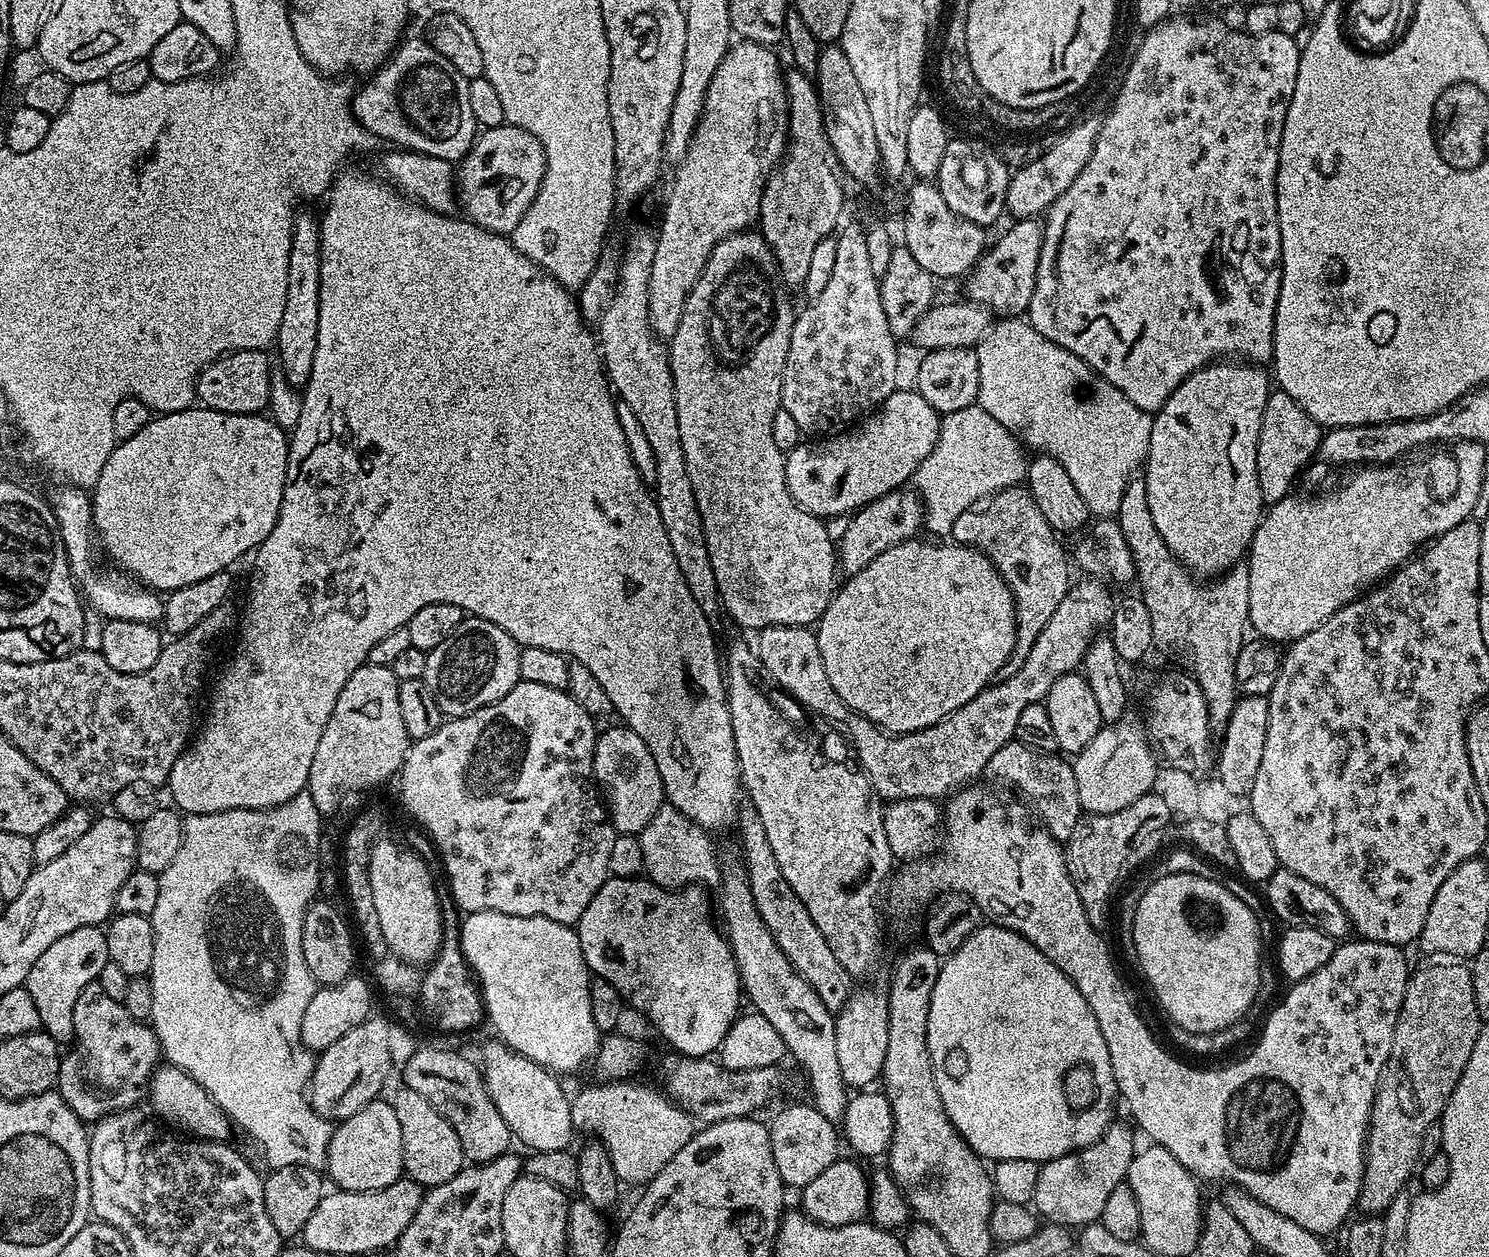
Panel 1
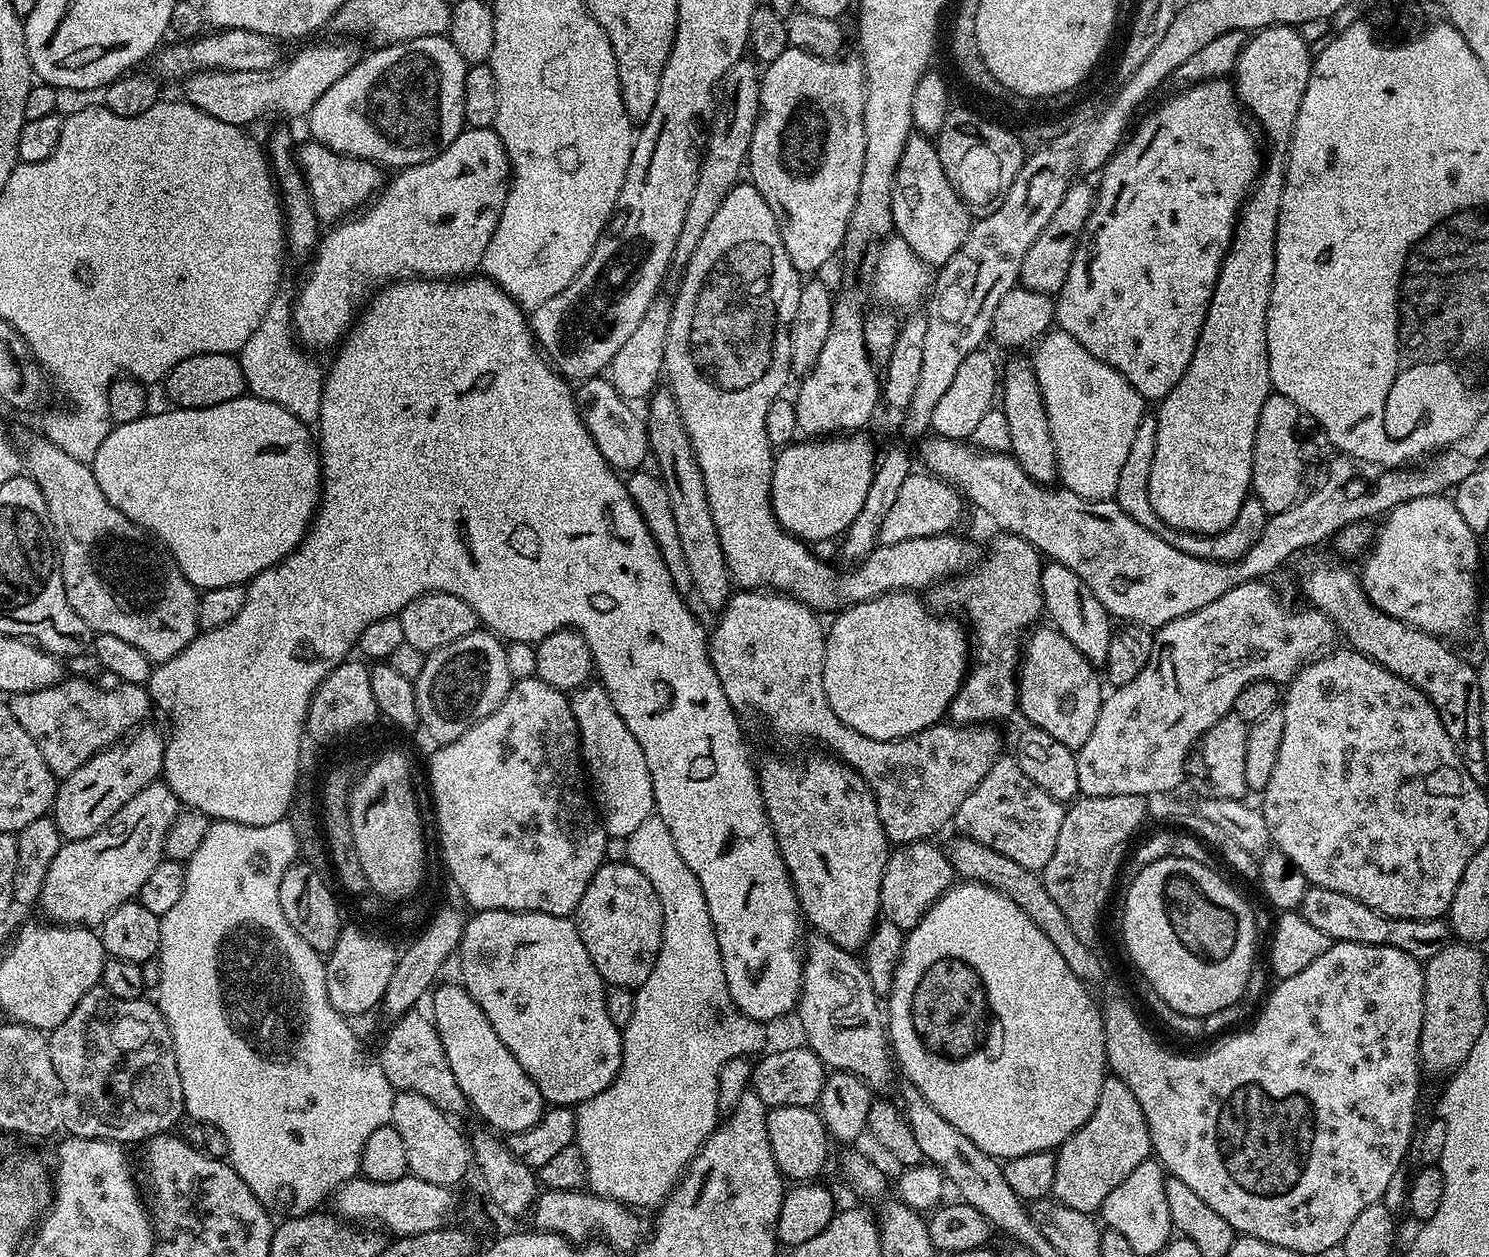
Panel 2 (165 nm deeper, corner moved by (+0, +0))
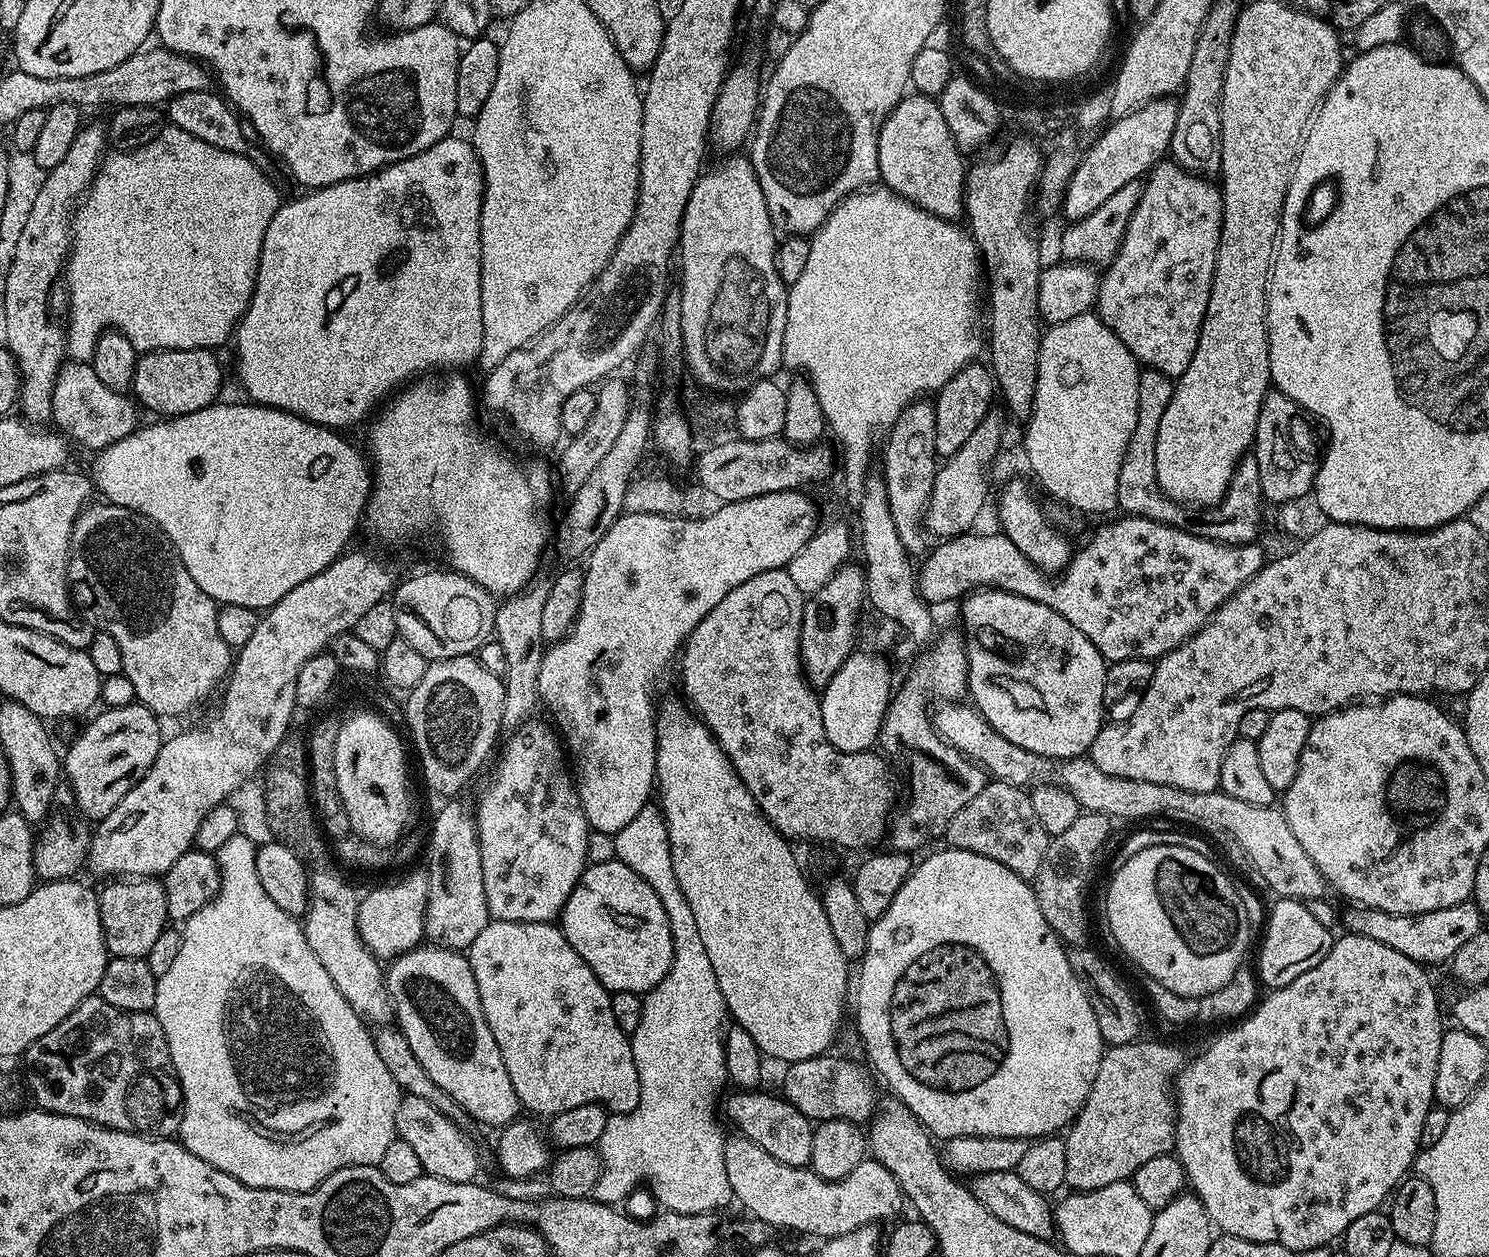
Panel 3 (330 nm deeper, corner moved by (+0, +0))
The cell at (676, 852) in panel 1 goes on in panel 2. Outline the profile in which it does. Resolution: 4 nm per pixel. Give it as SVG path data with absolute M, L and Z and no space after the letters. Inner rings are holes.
M654 814L650 818L646 818L646 822L642 822L642 826L638 826L638 830L634 830L634 834L630 834L626 839L628 841L627 863L632 864L634 870L646 874L646 878L650 878L650 886L654 886L654 894L658 894L658 902L662 906L662 938L656 961L646 982L642 982L640 987L635 989L634 1015L630 1017L630 1022L622 1030L624 1061L614 1082L609 1088L602 1090L602 1094L582 1102L575 1109L575 1145L582 1150L582 1158L586 1158L587 1187L595 1195L603 1196L605 1200L617 1200L620 1204L641 1210L640 1208L648 1208L651 1204L653 1206L663 1204L671 1196L672 1189L680 1183L684 1169L700 1153L701 1146L707 1142L708 1136L715 1130L718 1117L721 1115L718 1110L718 1074L722 1070L722 1066L726 1066L726 1062L739 1056L752 1058L763 1053L765 1051L765 1025L759 1020L752 1020L749 1016L744 1016L736 1009L735 1002L730 998L730 990L726 986L726 970L722 970L722 954L718 950L718 938L714 934L714 926L710 922L710 910L706 910L706 894L702 894L702 886L698 886L698 878L694 878L694 870L690 870L690 866L686 866L686 862L682 860L682 854L678 854L678 846L674 846L674 838L670 834L670 829L666 827L666 822L662 822L662 818Z

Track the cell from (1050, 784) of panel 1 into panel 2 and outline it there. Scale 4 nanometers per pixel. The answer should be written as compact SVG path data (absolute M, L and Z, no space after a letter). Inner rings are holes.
M1004 754L990 766L986 778L966 794L962 806L956 811L954 828L960 831L961 837L978 842L1006 858L1014 858L1018 866L1039 873L1054 854L1065 811L1061 801L1050 798L1042 786L1030 782L1026 770L1018 766L1015 755Z

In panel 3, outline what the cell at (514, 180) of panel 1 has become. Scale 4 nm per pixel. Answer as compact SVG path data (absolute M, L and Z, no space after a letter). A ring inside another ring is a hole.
M449 134L434 142L434 146L422 150L422 154L414 154L397 164L387 164L368 176L355 176L352 180L313 188L303 194L305 196L289 204L288 201L281 203L274 218L270 218L270 226L266 226L262 254L258 258L256 285L234 333L236 376L251 403L289 412L324 428L345 430L355 424L363 425L397 389L425 374L435 373L432 372L435 368L460 370L463 364L475 365L479 361L482 350L480 215L484 201L484 171L478 154L467 139L459 140L456 134Z

